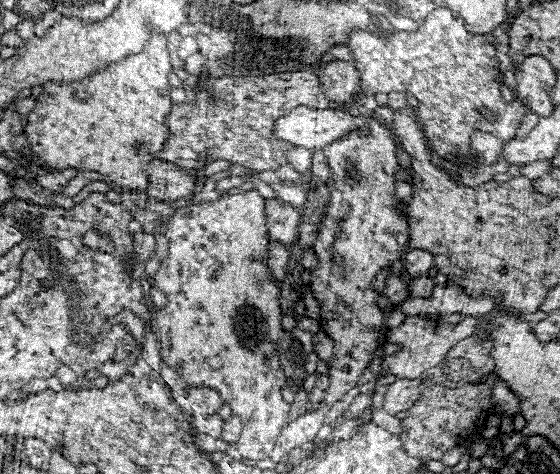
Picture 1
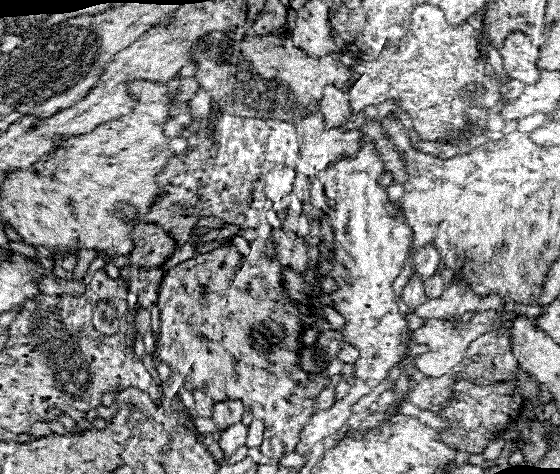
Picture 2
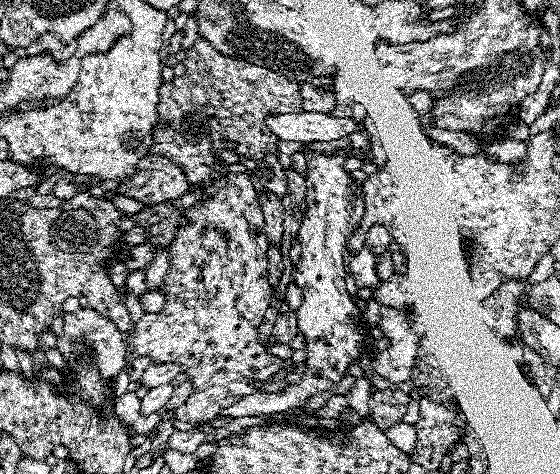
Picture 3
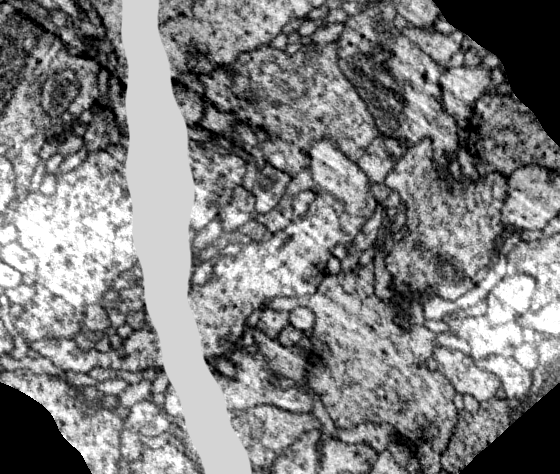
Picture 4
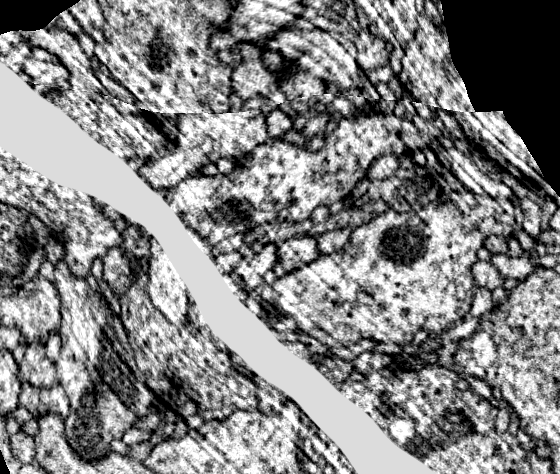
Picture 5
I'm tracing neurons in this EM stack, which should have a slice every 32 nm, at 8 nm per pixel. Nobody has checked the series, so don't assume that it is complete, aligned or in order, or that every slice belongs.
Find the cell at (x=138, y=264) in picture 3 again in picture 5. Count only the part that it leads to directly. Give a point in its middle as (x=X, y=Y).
(x=369, y=362)

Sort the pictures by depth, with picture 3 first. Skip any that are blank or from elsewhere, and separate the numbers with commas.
3, 4, 2, 1, 5

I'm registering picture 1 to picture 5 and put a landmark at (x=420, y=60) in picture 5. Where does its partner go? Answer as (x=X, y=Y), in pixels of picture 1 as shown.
(x=379, y=452)

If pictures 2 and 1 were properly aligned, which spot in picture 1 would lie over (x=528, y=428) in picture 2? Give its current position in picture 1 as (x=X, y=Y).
(x=490, y=433)

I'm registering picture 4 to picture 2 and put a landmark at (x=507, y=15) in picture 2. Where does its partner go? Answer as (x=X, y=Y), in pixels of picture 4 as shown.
(x=543, y=258)

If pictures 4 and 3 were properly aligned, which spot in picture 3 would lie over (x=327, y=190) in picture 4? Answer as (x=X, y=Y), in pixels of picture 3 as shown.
(x=303, y=140)

